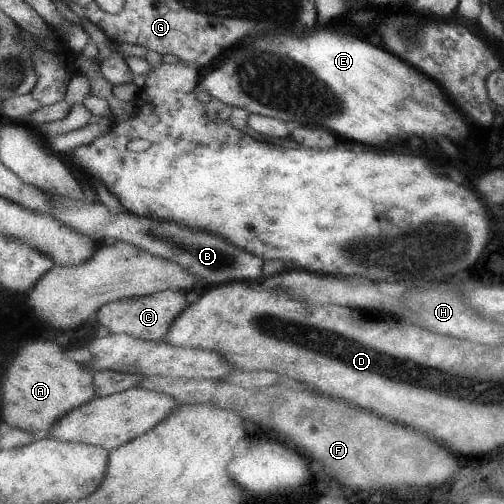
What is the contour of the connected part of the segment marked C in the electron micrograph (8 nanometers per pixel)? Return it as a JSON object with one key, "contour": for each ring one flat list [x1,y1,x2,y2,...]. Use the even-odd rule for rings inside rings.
{"contour":[[162,290,140,297,129,297,108,302,96,310,97,322,111,334,126,334,133,338,159,342,163,334,172,326,175,316,188,306,182,290]]}

